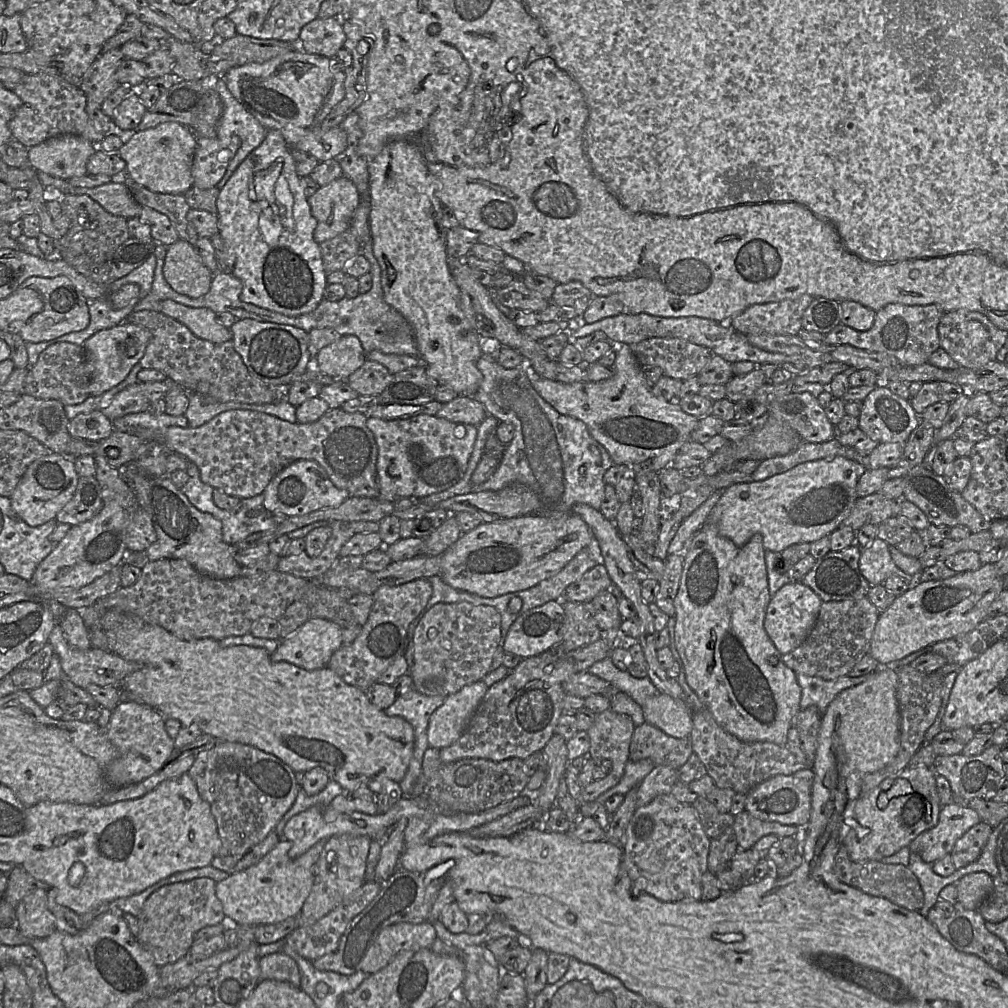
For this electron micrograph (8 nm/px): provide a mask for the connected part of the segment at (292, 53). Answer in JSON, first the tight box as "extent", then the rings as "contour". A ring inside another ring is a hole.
{"extent":[222,48,347,162],"contour":[[[296,48],[263,63],[248,63],[229,69],[222,75],[228,90],[265,128],[278,130],[288,146],[307,152],[319,162],[334,159],[347,146],[347,134],[341,126],[322,131],[321,123],[344,98],[345,70],[336,62],[321,55],[313,55]]]}

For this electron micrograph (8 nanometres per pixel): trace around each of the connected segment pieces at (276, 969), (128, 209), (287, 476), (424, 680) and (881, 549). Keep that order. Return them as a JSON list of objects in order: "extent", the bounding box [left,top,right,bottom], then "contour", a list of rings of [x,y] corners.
[{"extent":[259,951,300,987],"contour":[[[282,951],[265,955],[259,959],[260,980],[277,980],[300,987],[300,972],[297,963]]]},{"extent":[69,178,142,219],"contour":[[[113,178],[113,181],[94,188],[72,187],[69,192],[69,195],[82,194],[97,201],[107,212],[126,219],[139,217],[142,209],[120,178]]]},{"extent":[263,460,350,517],"contour":[[[297,460],[286,466],[267,485],[263,506],[269,512],[280,511],[287,517],[303,516],[324,508],[334,508],[350,497],[343,489],[337,488],[326,471],[312,460]]]},{"extent":[408,602,501,696],"contour":[[[467,602],[438,603],[432,606],[421,618],[413,633],[413,665],[408,671],[413,680],[413,688],[426,695],[448,696],[465,685],[483,680],[490,672],[500,639],[501,614],[494,607]]]},{"extent":[859,537,912,586],"contour":[[[877,537],[862,549],[859,569],[871,586],[883,584],[892,575],[899,576],[907,582],[912,578],[896,566],[890,554],[890,545]]]}]

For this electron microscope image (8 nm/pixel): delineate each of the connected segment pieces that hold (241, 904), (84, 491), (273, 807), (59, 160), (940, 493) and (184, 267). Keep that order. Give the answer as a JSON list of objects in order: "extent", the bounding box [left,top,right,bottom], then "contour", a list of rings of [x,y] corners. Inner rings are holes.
[{"extent":[215,838,328,925],"contour":[[[323,838],[313,844],[299,857],[291,859],[288,856],[292,843],[287,839],[280,841],[256,864],[228,875],[227,878],[215,884],[215,894],[222,904],[227,922],[238,925],[265,925],[296,917],[306,898],[308,897],[314,882],[314,865],[317,862],[328,838]]]},{"extent":[55,476,102,526],"contour":[[[95,476],[79,477],[73,497],[57,513],[55,520],[75,526],[91,520],[102,506],[101,490]]]},{"extent":[188,741,300,857],"contour":[[[217,741],[213,748],[198,754],[188,774],[194,780],[201,798],[210,805],[221,839],[221,847],[217,854],[221,857],[242,856],[271,831],[275,831],[300,790],[295,771],[289,765],[274,754],[240,742]]]},{"extent":[28,135,97,180],"contour":[[[79,135],[49,138],[28,149],[28,165],[37,172],[69,180],[87,174],[87,162],[97,145]]]},{"extent":[903,464,992,534],"contour":[[[923,464],[914,466],[903,478],[905,480],[903,498],[920,508],[930,524],[949,527],[963,525],[967,526],[972,534],[989,530],[992,521],[985,519],[960,493],[949,488],[943,476],[935,474],[930,468]]]},{"extent":[163,239,214,298],"contour":[[[182,239],[168,246],[163,275],[173,290],[191,298],[205,295],[214,276],[195,246]]]}]

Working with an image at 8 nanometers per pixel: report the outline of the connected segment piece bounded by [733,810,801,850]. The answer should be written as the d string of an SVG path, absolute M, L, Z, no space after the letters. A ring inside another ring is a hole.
M746 810L734 816L733 833L736 836L739 849L751 849L754 844L766 835L776 835L780 839L794 836L801 830L794 825L760 820Z

